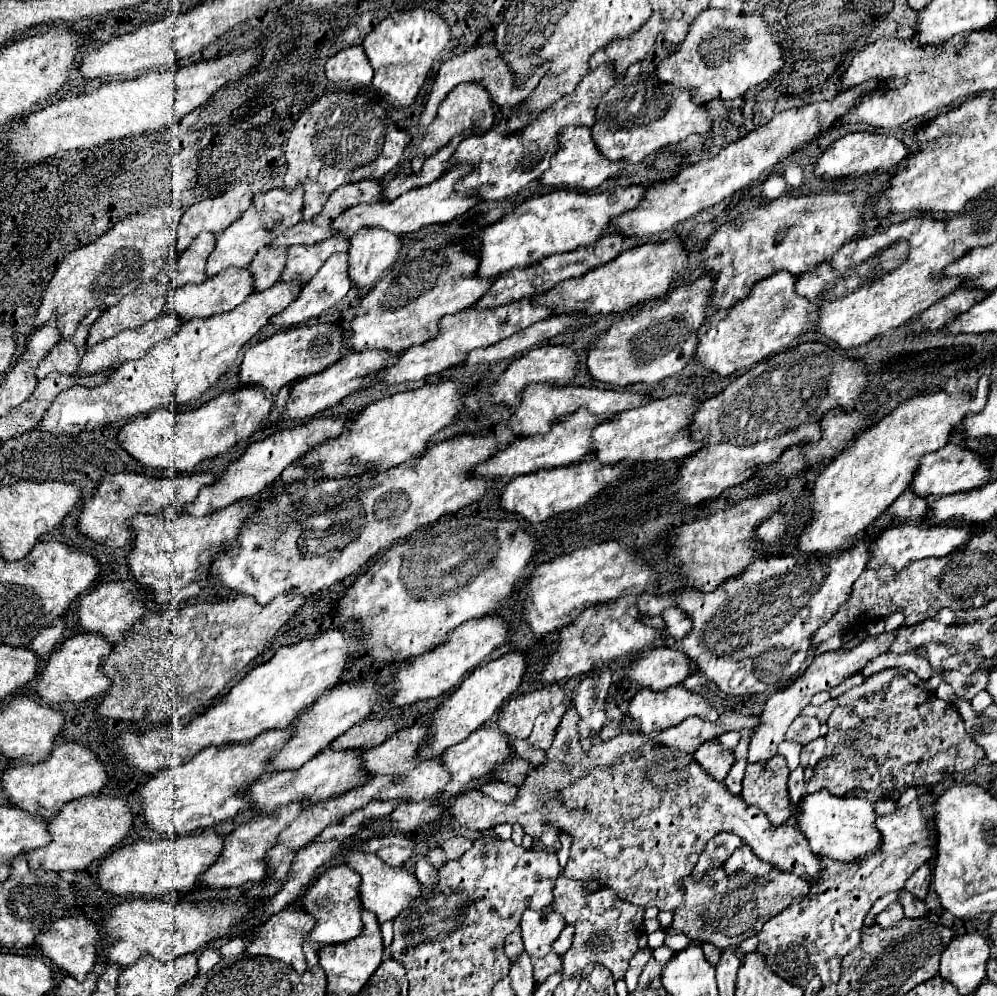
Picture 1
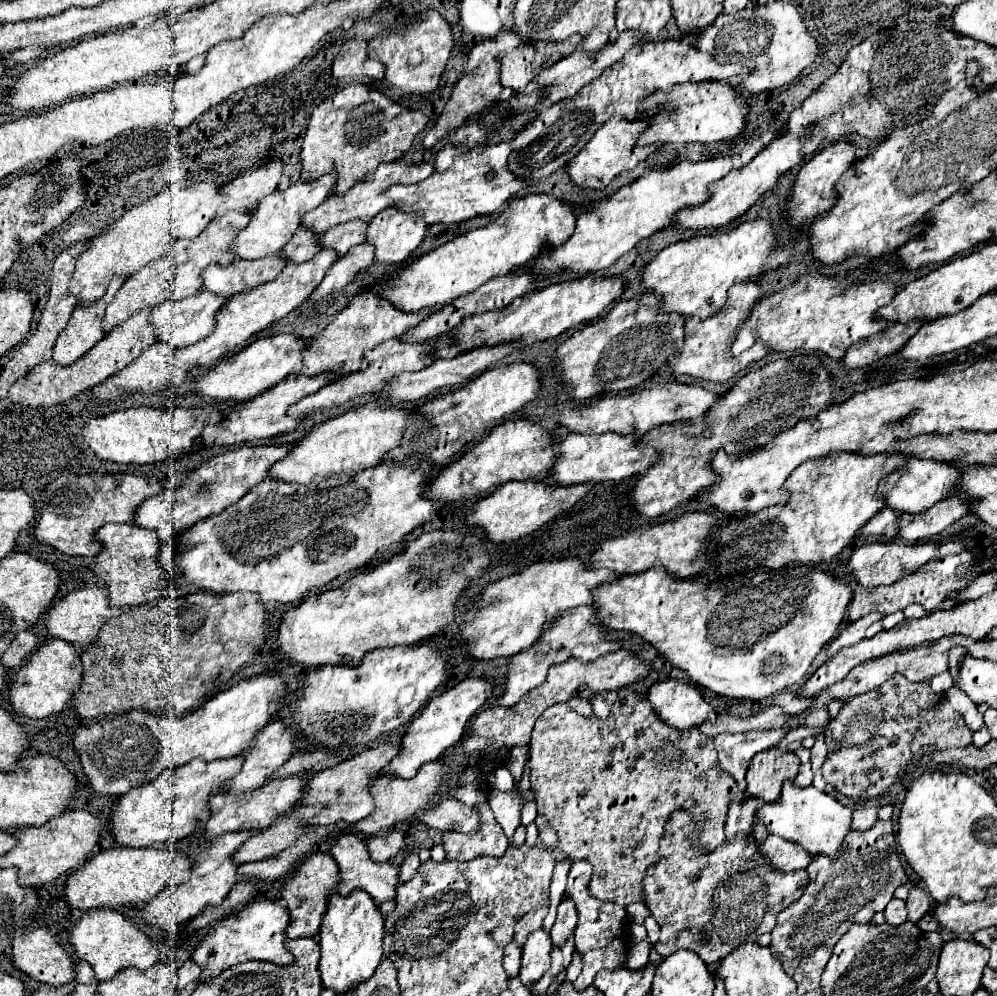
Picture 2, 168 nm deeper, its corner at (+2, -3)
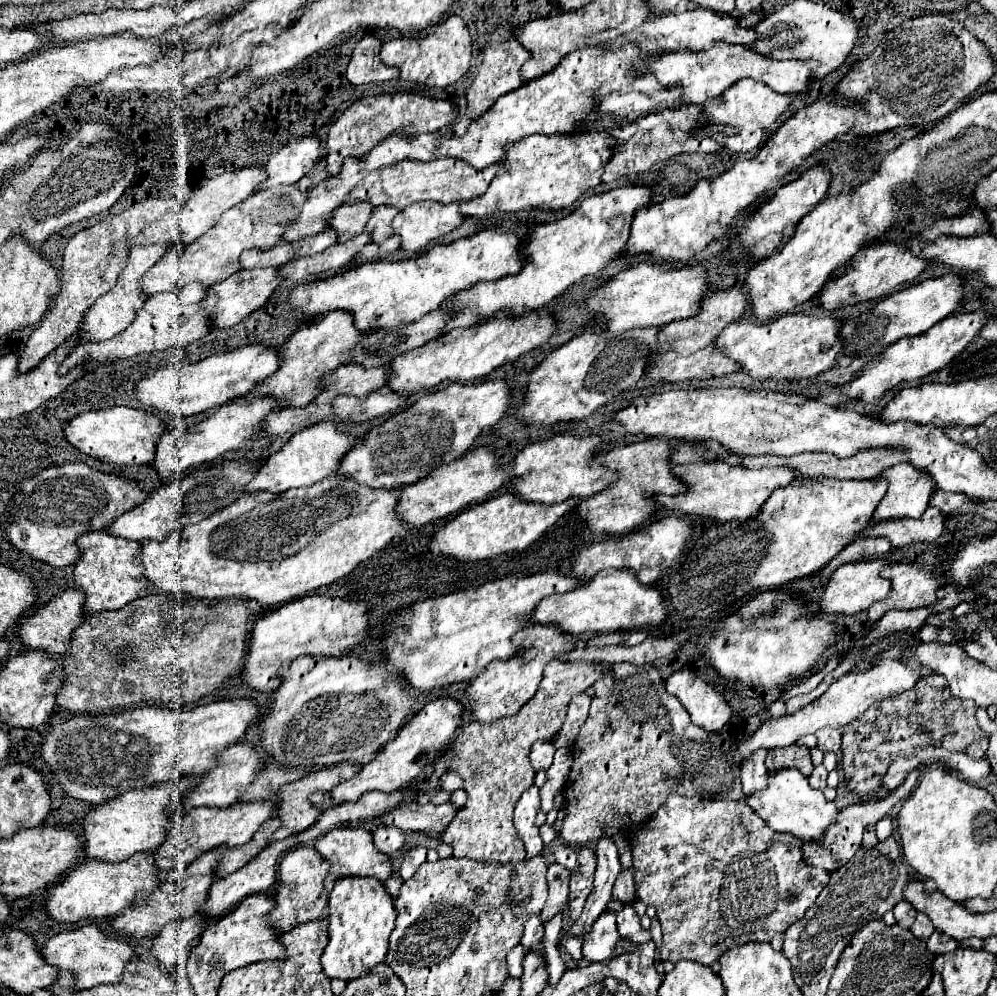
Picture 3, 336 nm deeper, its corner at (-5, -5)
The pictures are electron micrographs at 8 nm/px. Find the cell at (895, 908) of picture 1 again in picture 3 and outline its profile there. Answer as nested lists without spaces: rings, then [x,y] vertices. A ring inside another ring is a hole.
[[[899,901],[899,903],[895,905],[893,913],[895,913],[895,917],[897,917],[897,923],[899,923],[901,927],[905,927],[905,929],[909,929],[909,927],[913,925],[915,917],[917,917],[917,911],[911,909],[911,905],[907,905],[907,901]]]

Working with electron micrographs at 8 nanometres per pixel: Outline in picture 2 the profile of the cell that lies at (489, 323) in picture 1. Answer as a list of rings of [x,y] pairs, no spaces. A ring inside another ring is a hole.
[[[392,339],[392,341],[386,341],[386,343],[378,345],[376,349],[372,349],[366,355],[366,361],[368,361],[366,369],[350,373],[346,377],[342,377],[340,381],[330,383],[328,387],[320,389],[320,409],[346,403],[348,399],[354,399],[354,397],[364,395],[364,393],[378,393],[378,391],[382,391],[386,387],[386,383],[390,383],[398,375],[430,367],[438,359],[434,349],[436,349],[436,341],[402,341],[402,339]]]

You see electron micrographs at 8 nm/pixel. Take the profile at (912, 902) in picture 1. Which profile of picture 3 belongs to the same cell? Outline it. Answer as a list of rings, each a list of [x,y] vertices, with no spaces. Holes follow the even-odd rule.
[[[935,933],[929,941],[927,941],[927,949],[931,949],[933,955],[945,955],[945,953],[951,953],[957,949],[957,941],[947,937],[945,933]]]

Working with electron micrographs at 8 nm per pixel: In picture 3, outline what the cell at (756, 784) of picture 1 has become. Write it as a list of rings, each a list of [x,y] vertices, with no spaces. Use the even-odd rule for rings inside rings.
[[[789,745],[789,747],[783,747],[783,749],[769,749],[765,765],[767,765],[767,769],[797,767],[797,769],[807,771],[807,773],[813,771],[809,749],[801,747],[801,745]]]

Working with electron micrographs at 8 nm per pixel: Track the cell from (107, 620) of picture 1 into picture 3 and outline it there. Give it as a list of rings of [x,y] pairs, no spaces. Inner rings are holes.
[[[69,589],[63,591],[59,595],[55,595],[49,603],[45,603],[43,607],[39,607],[35,613],[27,615],[21,619],[19,627],[17,627],[17,637],[23,643],[25,649],[37,649],[37,651],[45,651],[49,655],[63,655],[67,651],[67,641],[71,639],[71,629],[75,629],[75,625],[81,623],[83,619],[83,591],[79,589]]]

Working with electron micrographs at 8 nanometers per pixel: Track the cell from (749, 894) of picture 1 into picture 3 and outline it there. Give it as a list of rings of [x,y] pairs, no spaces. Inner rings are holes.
[[[669,795],[667,801],[641,825],[641,829],[631,839],[631,851],[633,851],[633,869],[635,869],[635,887],[637,887],[637,899],[641,899],[645,905],[657,907],[657,917],[663,927],[663,945],[661,945],[661,957],[663,961],[679,963],[681,959],[697,961],[703,965],[711,965],[713,961],[719,961],[723,949],[733,943],[749,943],[749,941],[771,941],[777,933],[785,933],[795,921],[803,919],[807,909],[815,903],[823,887],[829,883],[831,873],[827,869],[815,869],[809,867],[803,859],[803,841],[797,837],[791,837],[787,833],[771,833],[763,821],[759,821],[757,813],[751,811],[751,807],[745,801],[713,801],[713,799],[699,799],[699,797],[683,797],[683,795]]]

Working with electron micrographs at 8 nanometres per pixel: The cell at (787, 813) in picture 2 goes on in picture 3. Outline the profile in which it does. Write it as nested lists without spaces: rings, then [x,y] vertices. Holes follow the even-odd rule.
[[[771,769],[767,773],[767,787],[745,797],[747,805],[777,833],[789,833],[803,841],[823,841],[823,829],[835,819],[839,809],[835,801],[827,801],[823,791],[811,789],[807,777],[799,769]]]

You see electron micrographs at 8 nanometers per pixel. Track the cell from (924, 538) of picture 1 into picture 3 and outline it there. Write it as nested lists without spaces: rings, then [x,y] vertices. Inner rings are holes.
[[[875,559],[875,561],[861,561],[861,563],[839,567],[831,575],[827,589],[821,593],[821,609],[825,613],[831,613],[831,615],[855,615],[855,613],[865,611],[871,603],[887,597],[887,593],[891,589],[891,581],[887,581],[879,575],[879,571],[885,565],[887,565],[885,561]]]

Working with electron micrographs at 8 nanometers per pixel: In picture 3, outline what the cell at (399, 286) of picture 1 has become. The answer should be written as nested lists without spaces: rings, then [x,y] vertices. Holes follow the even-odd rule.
[[[335,311],[323,317],[321,321],[313,325],[301,325],[291,333],[287,343],[279,349],[281,365],[279,369],[257,383],[251,391],[247,391],[245,397],[259,399],[259,397],[275,397],[281,407],[305,407],[315,399],[315,393],[319,393],[319,383],[323,373],[335,371],[339,365],[347,363],[351,357],[351,349],[363,339],[351,321],[349,313]]]

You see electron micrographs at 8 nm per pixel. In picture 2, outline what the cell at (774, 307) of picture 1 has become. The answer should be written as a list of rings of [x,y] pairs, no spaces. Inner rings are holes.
[[[748,281],[748,283],[738,283],[732,287],[732,291],[728,291],[728,303],[724,305],[724,311],[710,315],[708,319],[698,319],[698,317],[690,317],[686,321],[686,337],[684,337],[684,351],[676,357],[670,359],[670,367],[676,373],[684,373],[684,375],[692,375],[692,377],[700,377],[706,381],[716,381],[716,383],[724,383],[732,377],[736,377],[736,373],[748,369],[750,365],[762,361],[762,357],[768,355],[768,345],[756,341],[754,347],[750,347],[746,353],[742,353],[738,359],[730,353],[730,347],[736,339],[736,329],[748,319],[748,315],[752,313],[754,305],[762,299],[762,287],[756,281]]]

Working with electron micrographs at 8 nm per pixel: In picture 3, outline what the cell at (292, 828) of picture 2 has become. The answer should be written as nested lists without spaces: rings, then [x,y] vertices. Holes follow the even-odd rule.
[[[271,817],[269,821],[265,821],[255,837],[251,837],[251,841],[247,845],[239,845],[239,847],[231,847],[223,853],[221,861],[219,861],[219,867],[215,869],[215,877],[227,877],[231,873],[235,873],[237,869],[241,869],[243,865],[247,865],[255,855],[261,853],[261,849],[269,843],[271,835],[279,829],[281,821],[277,817]]]

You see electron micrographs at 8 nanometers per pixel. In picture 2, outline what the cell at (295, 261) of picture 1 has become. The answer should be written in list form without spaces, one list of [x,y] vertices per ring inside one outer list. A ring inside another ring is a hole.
[[[356,219],[352,223],[342,223],[340,227],[332,227],[318,239],[320,249],[332,249],[338,255],[344,255],[350,247],[364,243],[364,227],[366,223]]]

